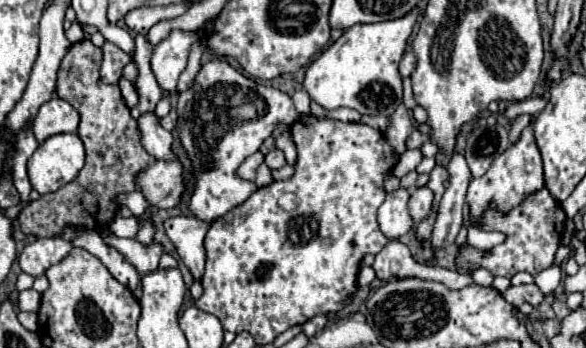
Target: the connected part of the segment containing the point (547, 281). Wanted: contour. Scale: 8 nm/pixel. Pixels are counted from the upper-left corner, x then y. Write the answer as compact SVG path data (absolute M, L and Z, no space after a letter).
M551 265L545 271L535 275L535 285L541 289L541 293L545 297L551 295L559 283L561 283L561 267L559 265Z

